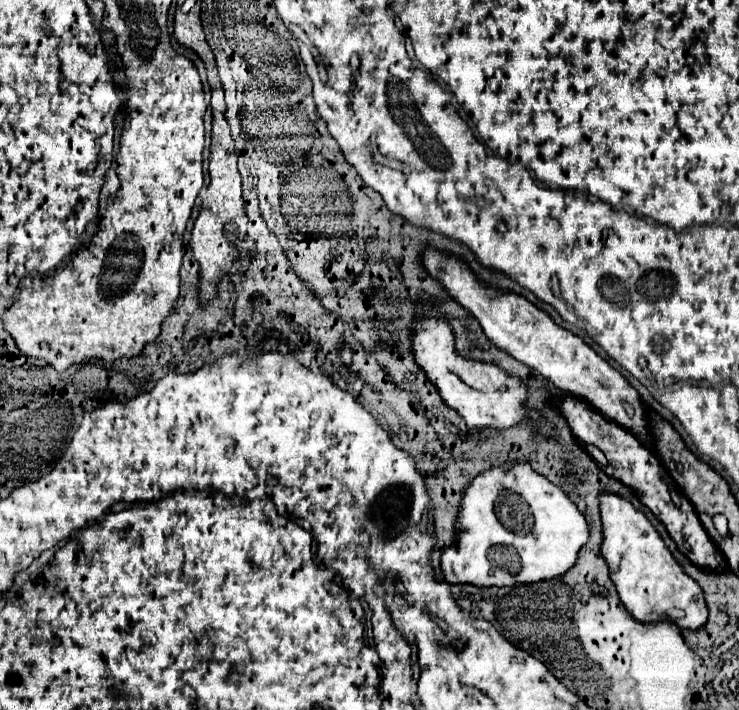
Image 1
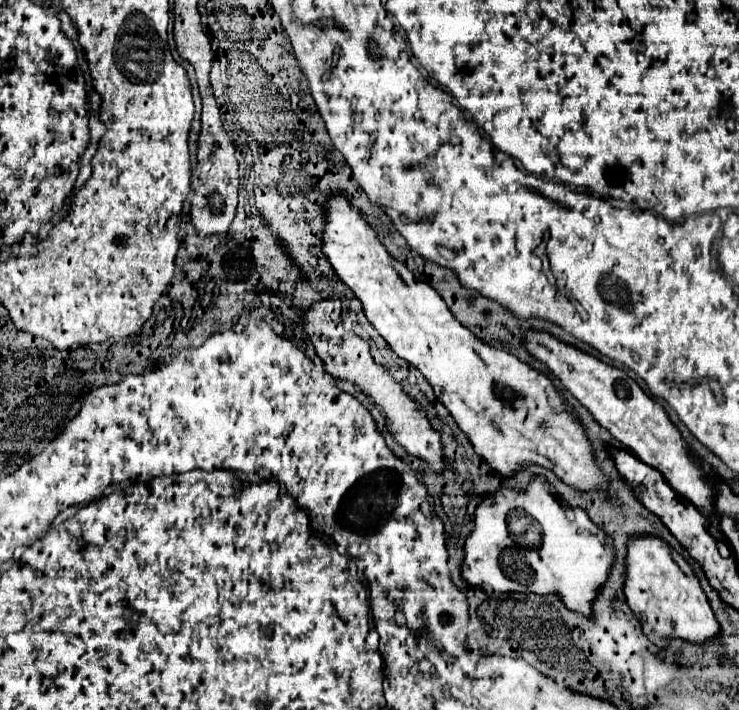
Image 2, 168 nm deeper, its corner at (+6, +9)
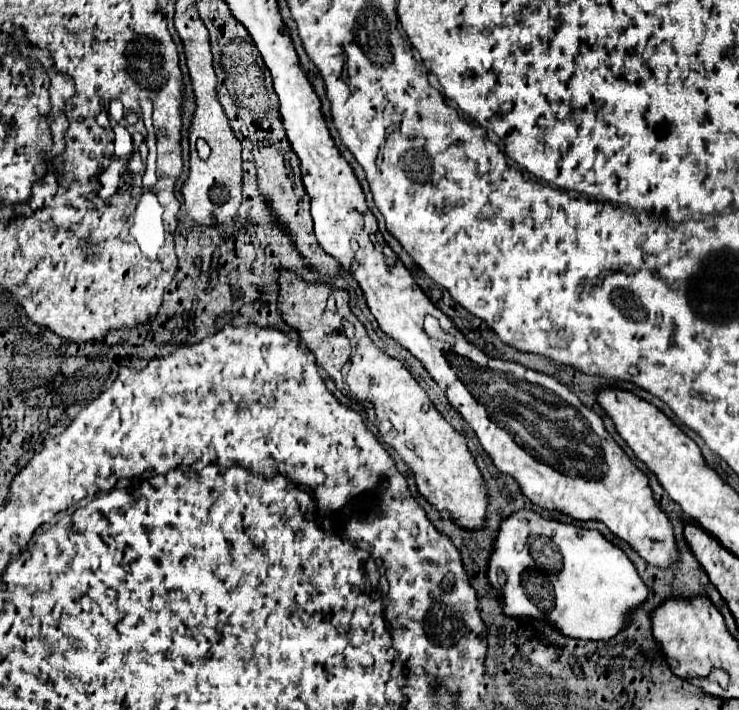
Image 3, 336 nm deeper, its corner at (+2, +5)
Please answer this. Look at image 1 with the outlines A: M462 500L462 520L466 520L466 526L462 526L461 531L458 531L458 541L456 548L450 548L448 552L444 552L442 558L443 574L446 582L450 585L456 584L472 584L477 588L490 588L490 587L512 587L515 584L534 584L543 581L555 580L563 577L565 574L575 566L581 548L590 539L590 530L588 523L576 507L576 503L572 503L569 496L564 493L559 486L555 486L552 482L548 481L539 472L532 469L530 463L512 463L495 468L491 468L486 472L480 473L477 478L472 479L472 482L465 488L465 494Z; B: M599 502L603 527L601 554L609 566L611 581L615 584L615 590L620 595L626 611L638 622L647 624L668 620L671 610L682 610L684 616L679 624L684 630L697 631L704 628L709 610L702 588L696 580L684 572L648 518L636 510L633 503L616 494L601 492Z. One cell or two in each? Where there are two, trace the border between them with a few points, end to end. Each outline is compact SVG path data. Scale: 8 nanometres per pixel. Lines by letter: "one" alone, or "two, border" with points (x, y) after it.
A: one
B: one

